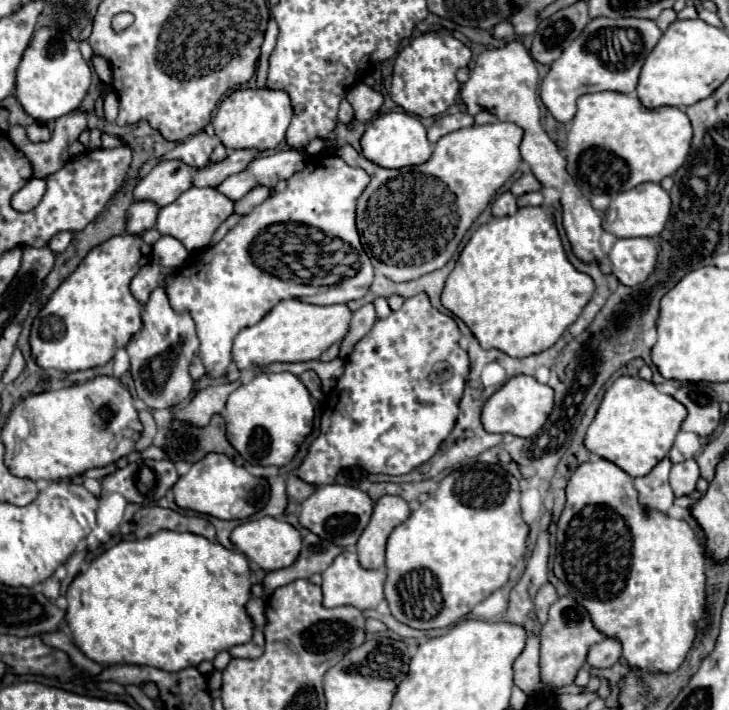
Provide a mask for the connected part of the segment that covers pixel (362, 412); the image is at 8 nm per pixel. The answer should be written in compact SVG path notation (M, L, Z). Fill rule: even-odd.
M418 293L410 299L404 301L402 309L400 311L392 311L388 317L384 319L378 319L372 327L372 331L354 347L354 351L346 357L344 361L344 375L338 379L336 387L334 387L334 395L332 395L332 401L328 405L328 409L322 413L320 417L320 435L314 439L314 443L310 445L310 451L304 459L304 463L296 469L296 477L302 479L304 483L308 485L314 485L314 487L320 487L320 485L330 485L334 483L336 475L346 469L346 467L364 467L368 473L384 473L384 475L404 475L404 473L410 473L414 467L422 465L424 461L428 461L440 447L440 443L448 437L448 433L452 431L454 423L456 423L456 415L458 415L458 401L462 397L462 391L464 391L464 381L466 381L466 375L468 375L468 355L466 351L462 351L458 347L458 339L460 339L460 331L458 331L458 325L456 321L450 317L450 315L444 315L440 313L438 309L434 309L428 301L428 297L424 293Z

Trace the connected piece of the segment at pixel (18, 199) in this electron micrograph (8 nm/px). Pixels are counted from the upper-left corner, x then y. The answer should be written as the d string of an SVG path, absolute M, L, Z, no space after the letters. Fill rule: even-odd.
M32 177L20 191L12 195L12 207L20 213L32 211L46 191L46 177Z

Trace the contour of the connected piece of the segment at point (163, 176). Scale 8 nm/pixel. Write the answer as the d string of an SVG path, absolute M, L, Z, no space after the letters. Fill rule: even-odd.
M180 159L160 161L144 179L140 179L140 183L134 189L134 197L138 201L150 199L158 207L164 207L176 201L180 193L192 187L192 171L194 169L190 165L184 165L184 161Z

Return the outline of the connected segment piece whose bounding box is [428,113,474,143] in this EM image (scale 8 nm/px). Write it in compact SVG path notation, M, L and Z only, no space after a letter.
M456 113L456 115L442 115L438 117L432 127L428 127L428 141L436 143L440 137L444 137L446 133L470 127L474 123L474 119L468 113Z

